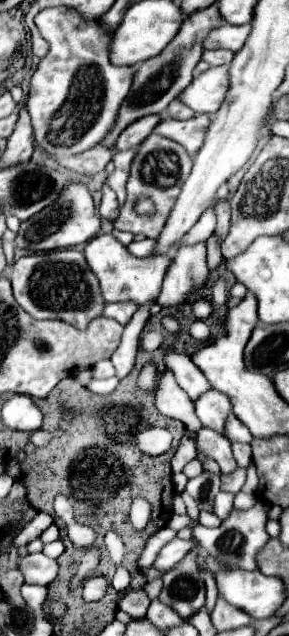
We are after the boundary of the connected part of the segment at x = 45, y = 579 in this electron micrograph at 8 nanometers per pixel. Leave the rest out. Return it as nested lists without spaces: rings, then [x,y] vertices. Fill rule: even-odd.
[[[32,553],[20,559],[18,571],[24,575],[24,583],[28,585],[48,585],[58,575],[58,563],[44,553]]]

